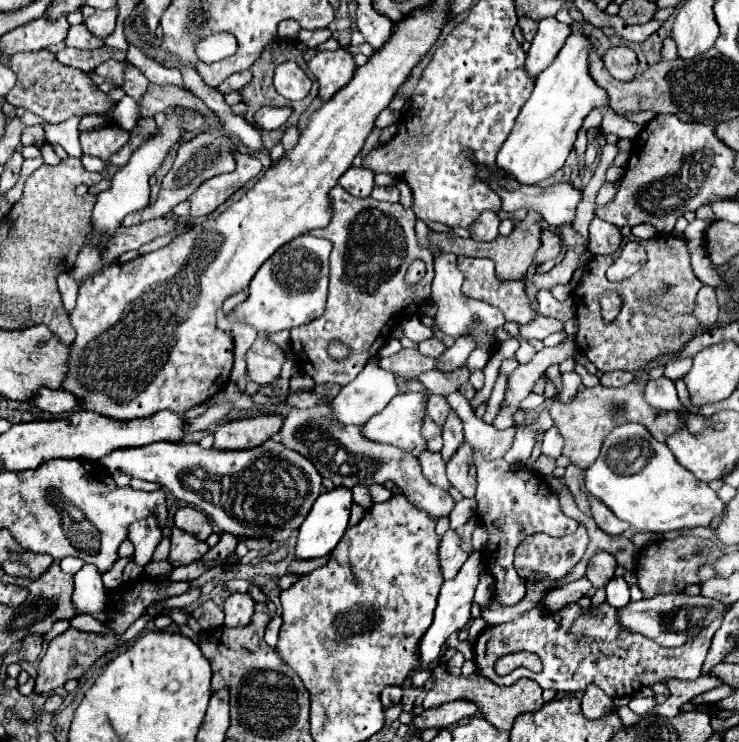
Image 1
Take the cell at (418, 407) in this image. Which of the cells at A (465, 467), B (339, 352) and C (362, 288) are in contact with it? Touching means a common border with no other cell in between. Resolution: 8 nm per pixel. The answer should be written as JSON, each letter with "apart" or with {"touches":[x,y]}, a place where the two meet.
{"A":"apart","B":"apart","C":"apart"}

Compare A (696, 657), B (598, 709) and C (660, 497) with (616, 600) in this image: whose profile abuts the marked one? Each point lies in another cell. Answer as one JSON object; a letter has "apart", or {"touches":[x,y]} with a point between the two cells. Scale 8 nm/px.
{"A":{"touches":[610,605]},"B":"apart","C":"apart"}

